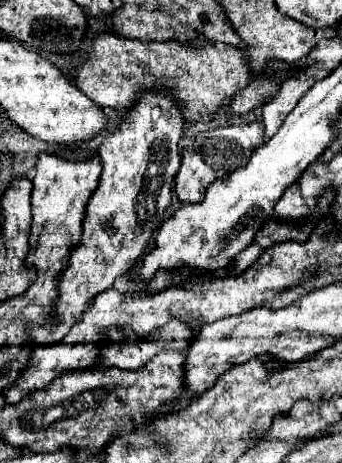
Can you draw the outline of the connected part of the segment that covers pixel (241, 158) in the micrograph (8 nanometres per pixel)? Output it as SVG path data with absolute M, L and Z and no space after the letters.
M254 119L250 123L242 125L226 125L218 127L214 131L198 133L194 139L194 145L182 151L182 165L174 179L174 191L182 203L198 203L202 201L206 187L216 181L218 177L232 173L240 165L246 165L252 151L260 147L264 141L264 125L260 119Z

